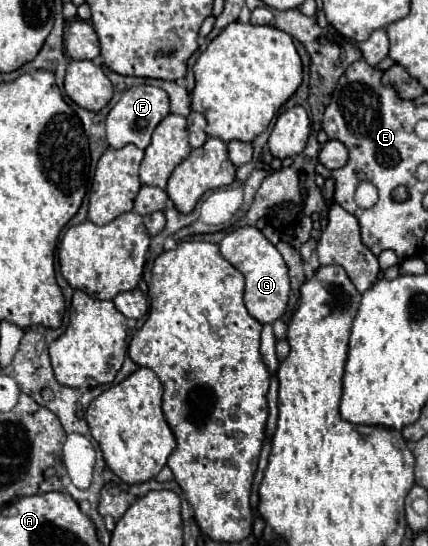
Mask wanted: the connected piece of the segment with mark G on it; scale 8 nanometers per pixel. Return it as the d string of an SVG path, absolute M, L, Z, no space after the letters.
M242 227L236 231L230 231L222 241L220 241L220 253L222 257L232 263L246 279L246 291L244 291L244 303L248 313L262 325L274 323L276 319L282 317L288 295L290 295L290 281L288 281L288 271L282 255L278 249L260 233L256 227Z

